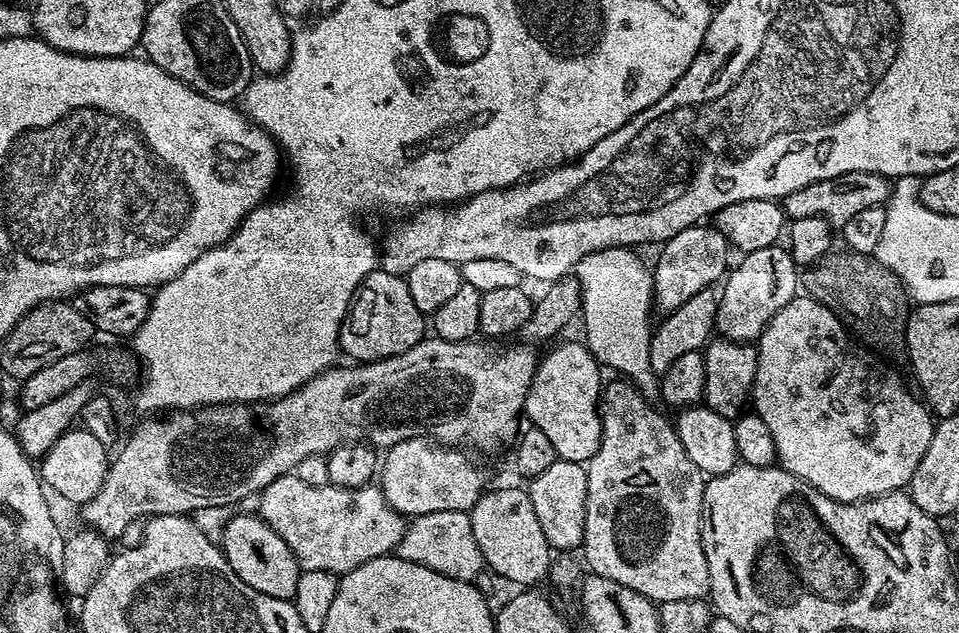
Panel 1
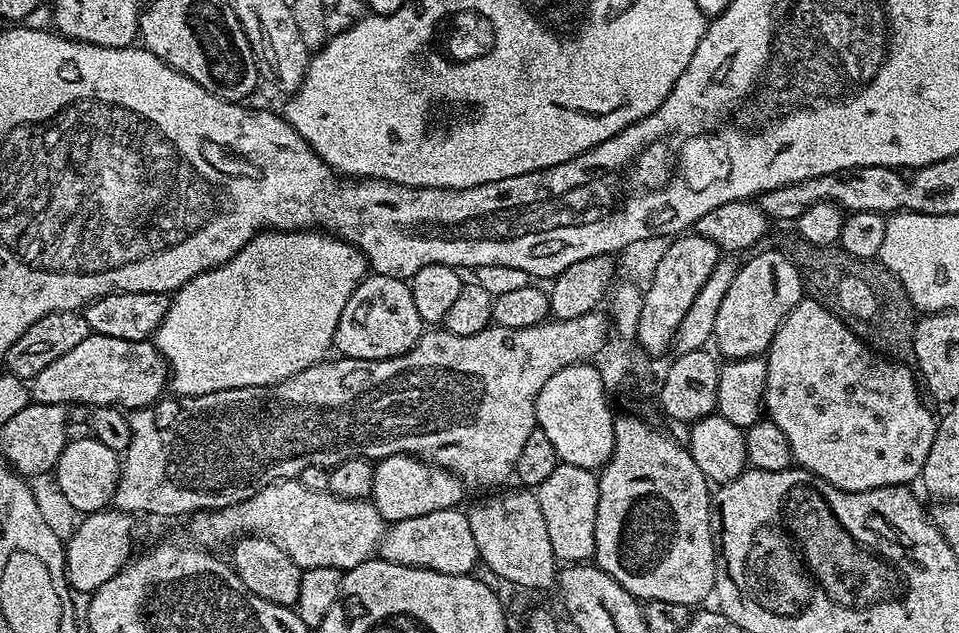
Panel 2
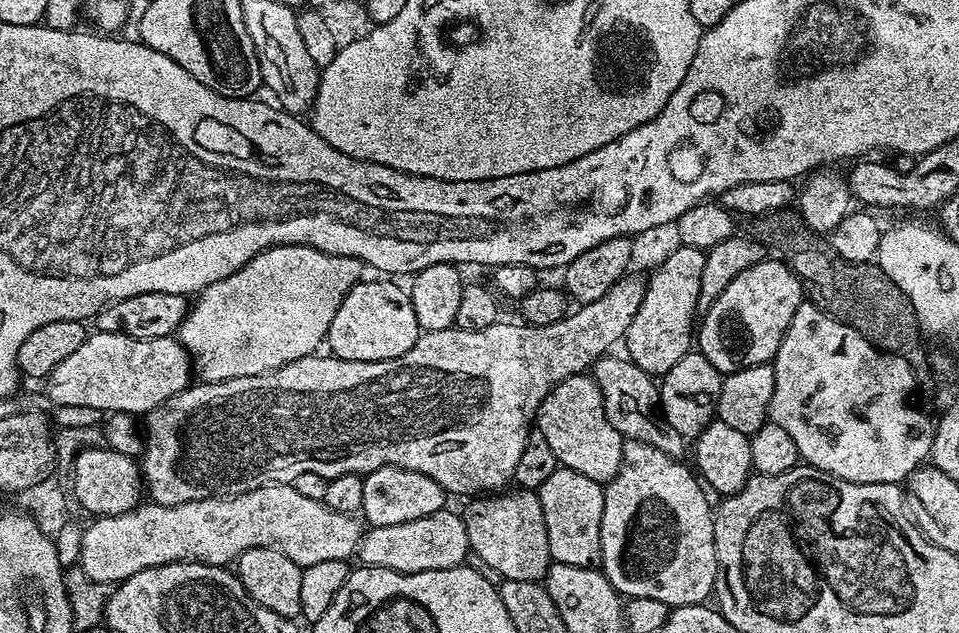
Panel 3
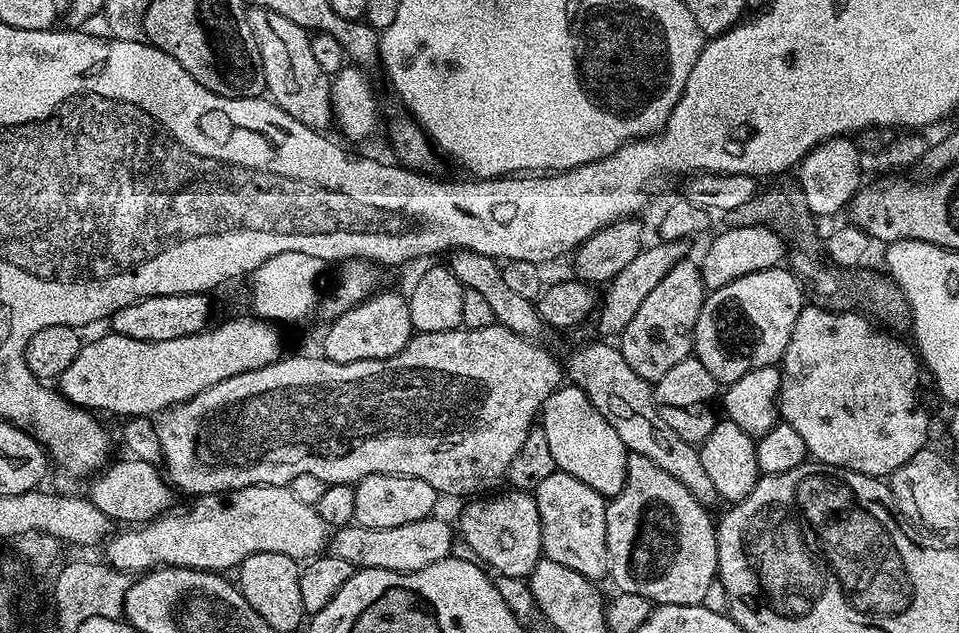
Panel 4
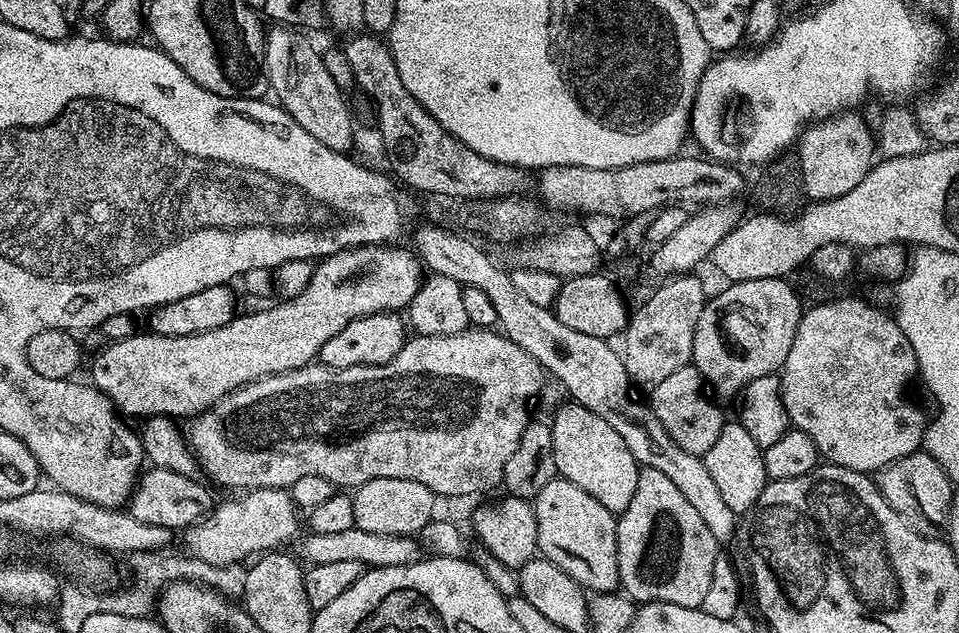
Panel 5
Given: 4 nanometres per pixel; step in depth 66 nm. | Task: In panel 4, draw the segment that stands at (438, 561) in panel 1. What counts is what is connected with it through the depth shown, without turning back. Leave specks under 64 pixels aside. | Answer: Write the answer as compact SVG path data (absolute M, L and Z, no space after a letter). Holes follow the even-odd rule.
M436 519L406 522L406 526L386 526L385 528L367 528L353 522L331 533L330 552L331 555L350 562L357 570L361 568L394 570L395 572L426 570L426 566L434 566L434 562L446 560L452 556L453 525L451 528L446 521Z

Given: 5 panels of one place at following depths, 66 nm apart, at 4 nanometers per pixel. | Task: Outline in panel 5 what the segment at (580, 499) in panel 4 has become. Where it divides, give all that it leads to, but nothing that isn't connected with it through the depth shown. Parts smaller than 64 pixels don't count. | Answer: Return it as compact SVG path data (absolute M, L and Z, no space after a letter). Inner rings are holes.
M557 478L546 482L536 495L537 549L554 566L566 570L585 590L615 592L620 588L616 557L616 516L574 482Z

